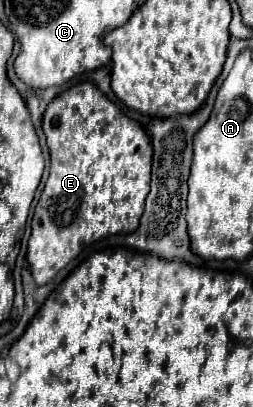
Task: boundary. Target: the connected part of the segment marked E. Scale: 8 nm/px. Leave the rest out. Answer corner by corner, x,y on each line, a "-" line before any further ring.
78,83
58,95
44,113
50,175
32,217
26,259
36,285
56,277
86,245
116,233
132,233
150,191
152,147
140,123
126,117
96,85

